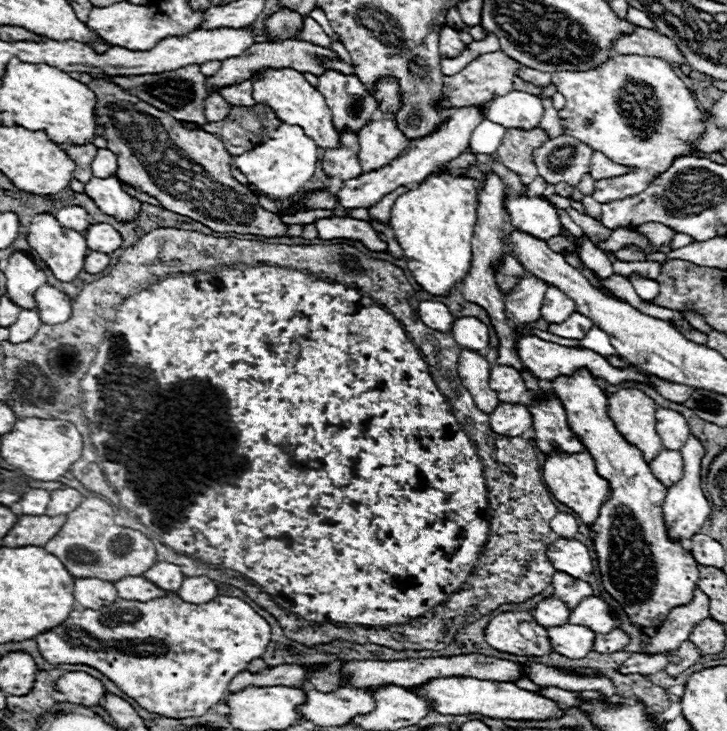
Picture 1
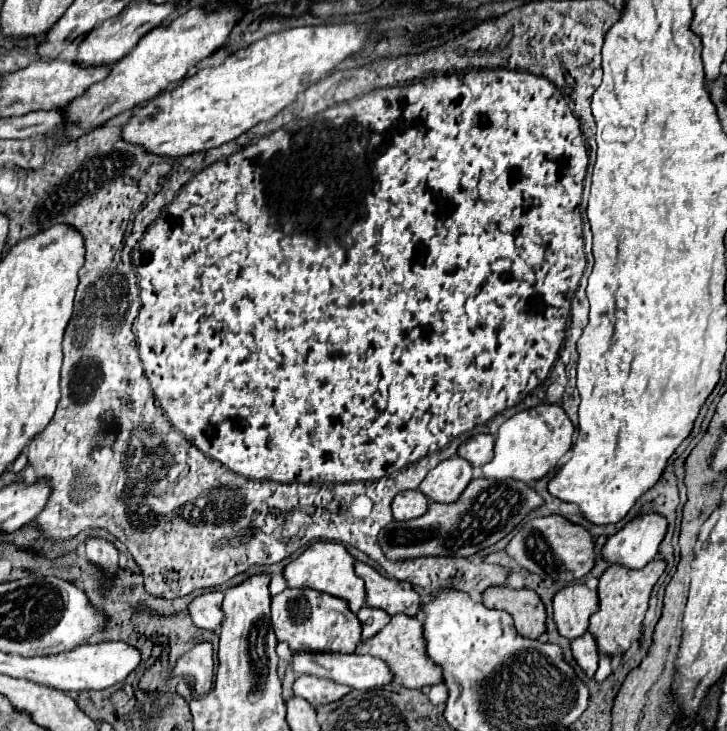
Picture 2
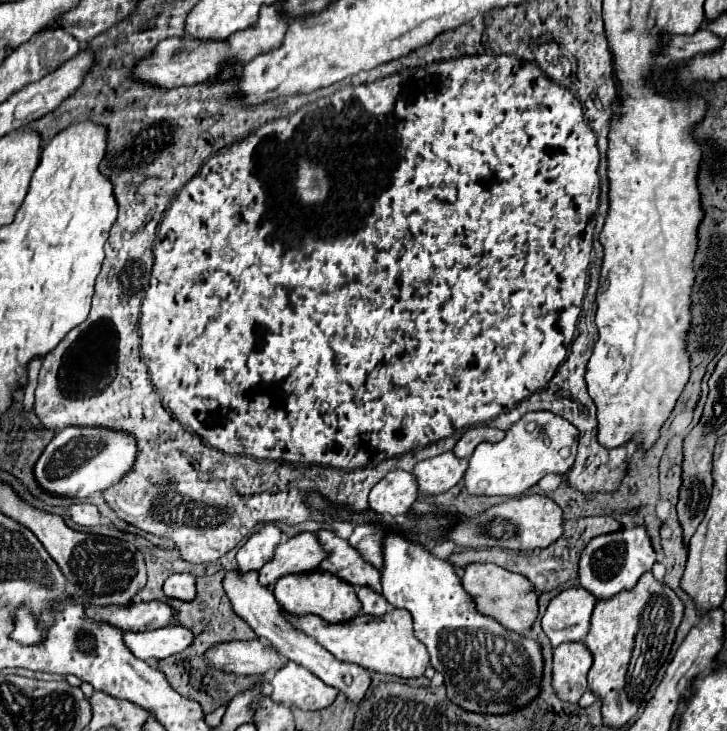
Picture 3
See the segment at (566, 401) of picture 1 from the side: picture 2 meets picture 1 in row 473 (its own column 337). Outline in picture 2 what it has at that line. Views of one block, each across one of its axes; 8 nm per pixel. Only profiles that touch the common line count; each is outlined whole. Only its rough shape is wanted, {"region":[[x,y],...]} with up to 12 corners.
{"region":[[308,588],[272,598],[290,650],[352,654],[362,628],[348,602]]}

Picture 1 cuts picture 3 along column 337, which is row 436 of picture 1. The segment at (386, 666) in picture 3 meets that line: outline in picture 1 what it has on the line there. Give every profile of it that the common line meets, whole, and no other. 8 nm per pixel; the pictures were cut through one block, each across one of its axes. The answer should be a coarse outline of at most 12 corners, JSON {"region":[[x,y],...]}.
{"region":[[638,388],[608,396],[618,432],[650,462],[660,450],[656,404]]}

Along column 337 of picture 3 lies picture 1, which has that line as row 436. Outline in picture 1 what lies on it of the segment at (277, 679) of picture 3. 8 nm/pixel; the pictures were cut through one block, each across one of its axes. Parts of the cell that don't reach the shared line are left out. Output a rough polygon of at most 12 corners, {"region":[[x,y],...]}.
{"region":[[696,436],[680,448],[682,478],[668,488],[664,518],[674,540],[710,516],[700,488],[706,450]]}

